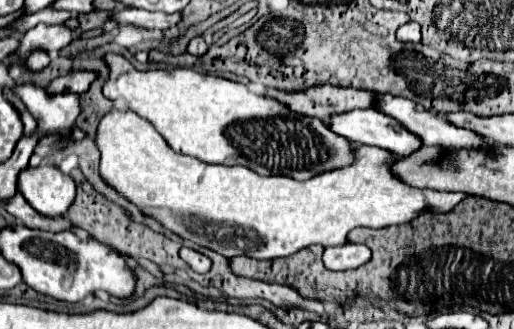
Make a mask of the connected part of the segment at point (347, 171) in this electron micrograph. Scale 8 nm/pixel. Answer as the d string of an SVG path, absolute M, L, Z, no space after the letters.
M110 110L98 124L96 148L100 150L100 176L112 186L120 196L130 200L142 214L158 220L166 230L190 240L198 246L210 248L226 258L232 256L254 256L256 260L284 258L312 244L322 246L342 246L346 244L346 234L356 226L366 228L386 228L392 224L404 224L414 220L424 210L448 212L466 194L450 194L436 190L412 188L390 174L390 162L394 154L386 154L376 146L354 146L354 162L340 170L330 170L318 174L306 182L298 182L286 176L260 176L244 166L214 166L204 164L192 156L178 154L166 146L162 136L138 114L126 110Z

